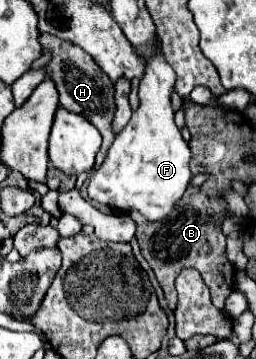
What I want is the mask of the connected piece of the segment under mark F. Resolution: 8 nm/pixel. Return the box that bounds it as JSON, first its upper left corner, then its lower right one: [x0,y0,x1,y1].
[86,49,192,221]

